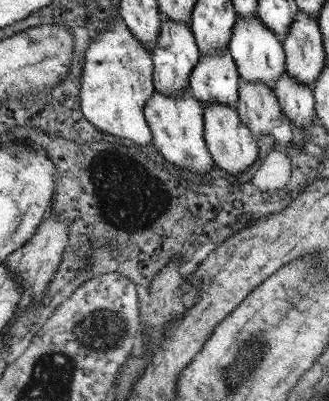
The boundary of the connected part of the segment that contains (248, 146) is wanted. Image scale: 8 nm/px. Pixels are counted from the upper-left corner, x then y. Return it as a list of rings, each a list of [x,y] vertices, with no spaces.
[[[210,104],[204,110],[204,138],[206,148],[210,150],[210,156],[214,160],[216,170],[226,170],[228,174],[236,176],[238,172],[244,172],[254,160],[256,160],[256,142],[250,136],[250,128],[242,124],[238,112],[232,106],[226,104]]]

